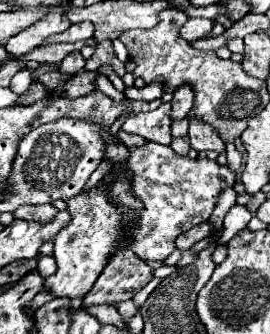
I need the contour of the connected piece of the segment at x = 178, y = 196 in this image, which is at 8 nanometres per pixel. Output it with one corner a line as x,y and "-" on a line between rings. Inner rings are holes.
145,142
139,148
129,148
129,158
125,160
125,168
119,170
125,180
129,180
129,192
143,202
143,208
135,212
131,218
123,218
121,210
115,208
115,200
107,190
107,184
113,176
105,176
91,190
83,190
81,194
67,200
67,212
71,220
59,230
55,236
55,262
57,270
53,276
47,276
43,288
35,298
25,306
29,314
33,314
43,304
53,298
83,298
97,276
115,254
119,246
129,240
129,248
141,260
163,262
175,250
175,238
181,232
191,230
193,226
207,222
217,196
223,188
233,186
235,172
227,166
217,164
209,158
189,158
179,156
171,150
171,146
161,146
155,142
-
109,204
109,208
105,208

